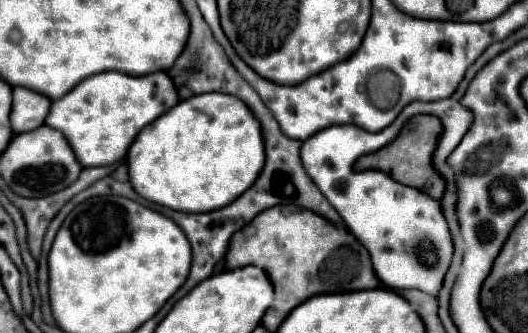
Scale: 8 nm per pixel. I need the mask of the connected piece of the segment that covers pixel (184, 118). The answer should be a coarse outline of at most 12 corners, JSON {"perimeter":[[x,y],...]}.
{"perimeter":[[238,97],[180,101],[130,145],[130,185],[170,209],[228,205],[264,165]]}

